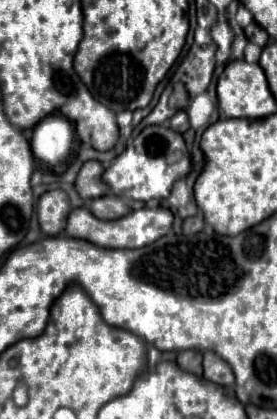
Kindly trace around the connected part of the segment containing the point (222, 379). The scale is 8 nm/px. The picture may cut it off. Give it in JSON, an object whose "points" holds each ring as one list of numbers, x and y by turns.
{"points":[[206,351,204,353,204,379,216,383,216,385,234,385,234,373,226,361,222,361,216,353]]}

